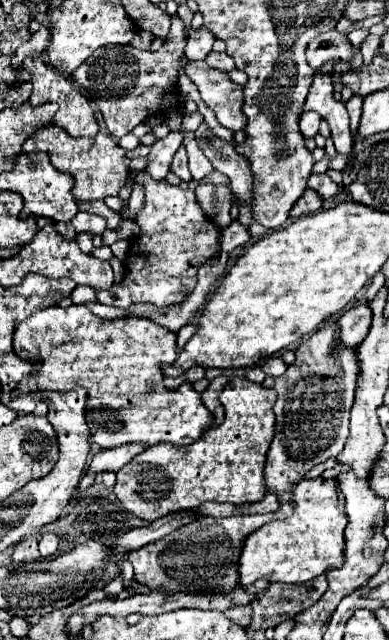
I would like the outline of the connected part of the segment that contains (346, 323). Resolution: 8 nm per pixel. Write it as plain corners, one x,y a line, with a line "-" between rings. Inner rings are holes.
356,305
350,311
346,311
340,319
340,335
338,341
344,347
358,347
360,341
364,341
364,335
368,335
368,327
372,321
372,311
368,305

